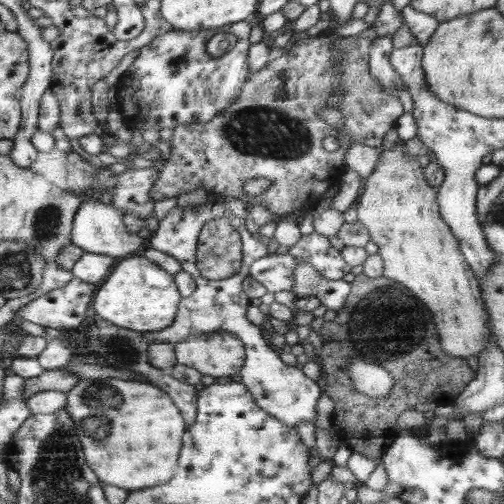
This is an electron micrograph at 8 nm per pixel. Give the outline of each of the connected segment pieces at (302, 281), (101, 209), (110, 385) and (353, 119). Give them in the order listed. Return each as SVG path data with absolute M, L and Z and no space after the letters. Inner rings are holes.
M298 261L292 272L294 287L292 292L297 298L318 298L322 306L339 312L352 290L351 283L343 279L326 279L306 261Z
M98 198L90 199L82 205L73 228L73 244L91 253L110 254L127 258L144 246L144 239L139 234L126 230L124 213L118 207L114 206L113 203L105 204L98 201Z
M112 378L95 382L84 379L70 392L68 402L87 461L105 483L132 492L168 483L176 476L189 423L168 392L146 380L126 382L126 379Z
M300 36L298 41L291 44L288 53L271 62L268 61L263 69L249 75L242 86L237 104L226 110L221 117L207 123L182 125L175 129L172 156L162 164L160 180L152 188L152 198L155 201L178 198L182 194L184 196L204 187L211 194L235 196L250 206L262 204L276 215L286 215L287 204L304 202L310 196L314 185L304 186L304 184L316 180L327 182L330 171L335 168L346 171L345 154L350 145L362 143L380 147L384 134L396 125L395 121L404 113L398 95L384 92L380 87L380 81L370 73L368 50L371 46L352 46L350 40L342 40L338 44L342 44L340 50L345 60L332 62L330 66L332 43L335 43L335 38L330 36L315 38ZM322 110L338 110L344 116L344 128L334 128L324 120L320 120L319 112ZM326 136L336 136L340 148L333 152L324 149L322 140ZM258 177L270 179L270 188L259 196L246 194L243 190L246 180Z

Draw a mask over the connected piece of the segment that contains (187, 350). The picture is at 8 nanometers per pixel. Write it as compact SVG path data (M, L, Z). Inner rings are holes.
M218 332L178 343L179 364L186 364L211 377L233 377L245 366L245 346L231 333Z

